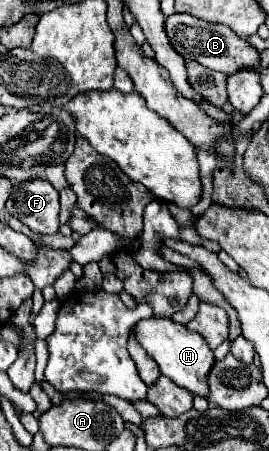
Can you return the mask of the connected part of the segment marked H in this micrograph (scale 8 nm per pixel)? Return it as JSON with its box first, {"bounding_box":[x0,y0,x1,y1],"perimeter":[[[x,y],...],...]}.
{"bounding_box":[135,317,215,399],"perimeter":[[[153,317],[153,319],[139,321],[135,325],[135,337],[145,347],[145,351],[155,359],[161,375],[169,377],[173,383],[177,383],[179,387],[185,387],[193,395],[199,395],[205,399],[209,397],[207,375],[215,365],[215,355],[203,337],[187,331],[185,325],[179,325],[165,317]]]}

